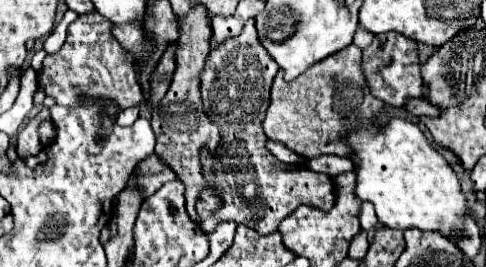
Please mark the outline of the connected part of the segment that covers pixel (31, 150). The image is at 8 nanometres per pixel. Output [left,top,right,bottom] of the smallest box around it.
[17,108,51,158]

